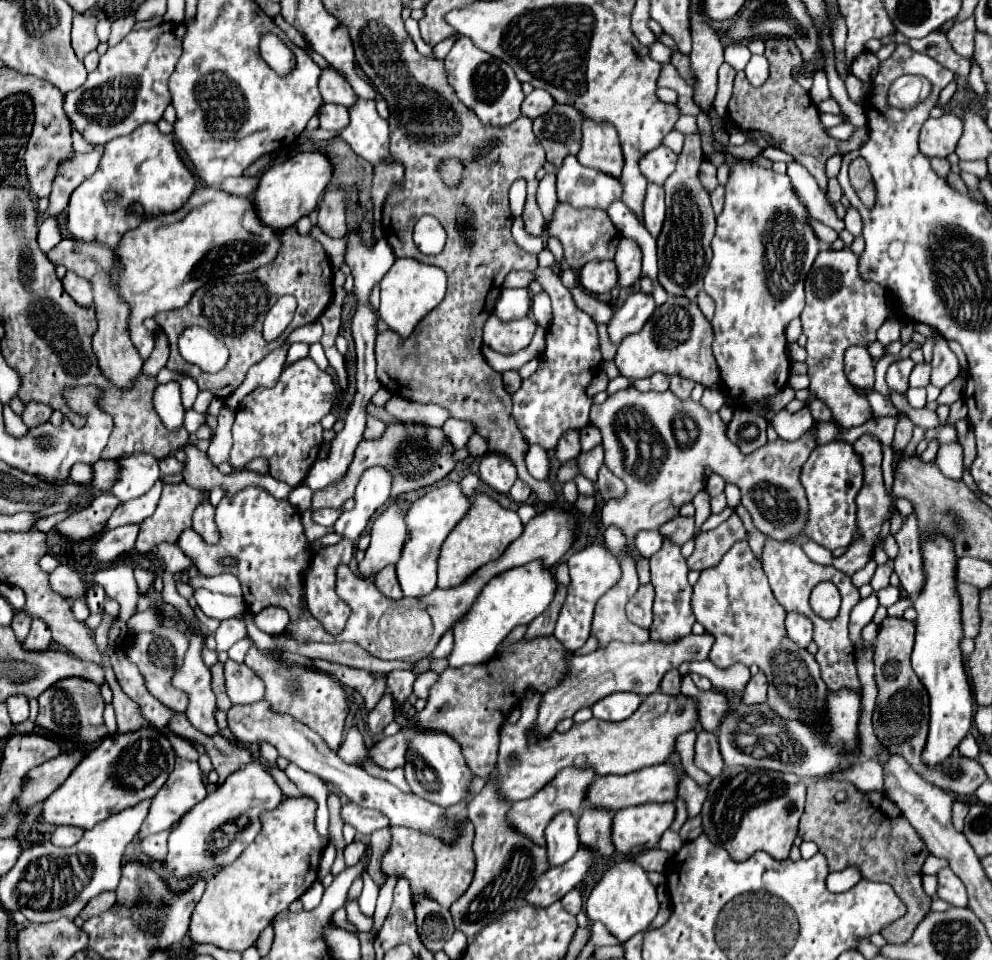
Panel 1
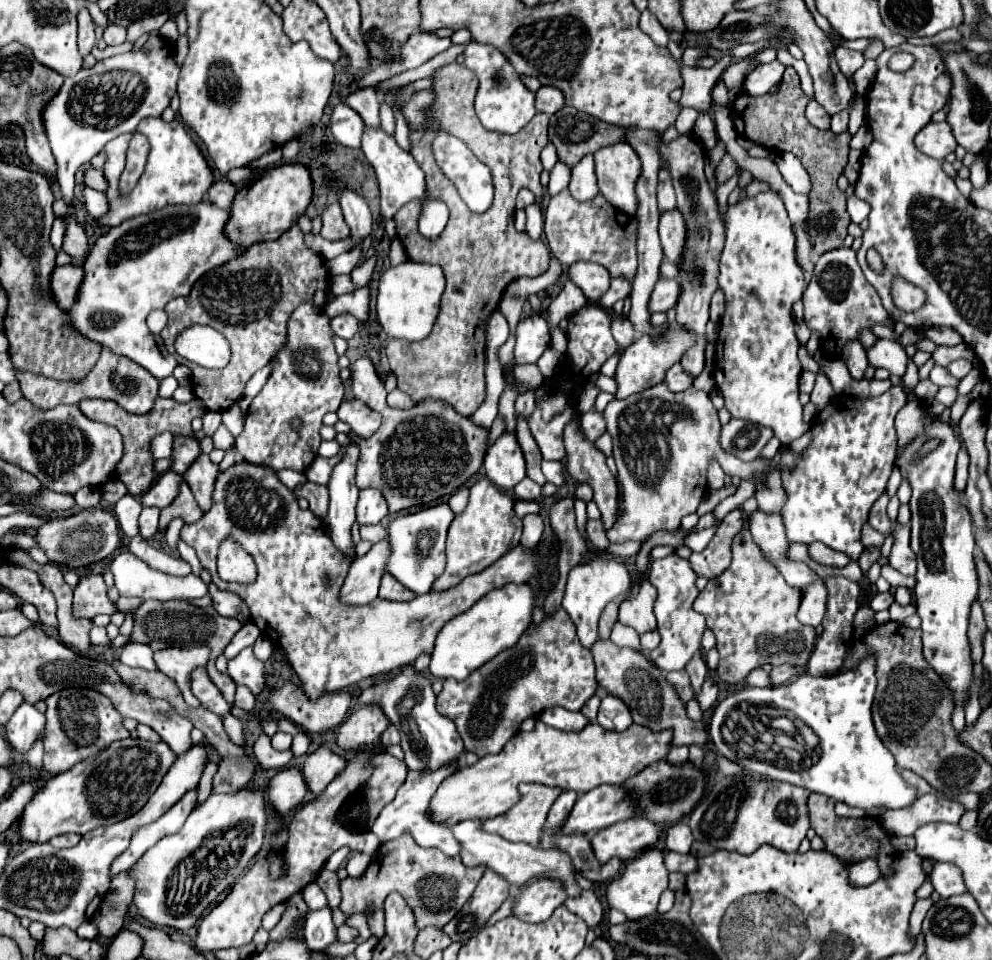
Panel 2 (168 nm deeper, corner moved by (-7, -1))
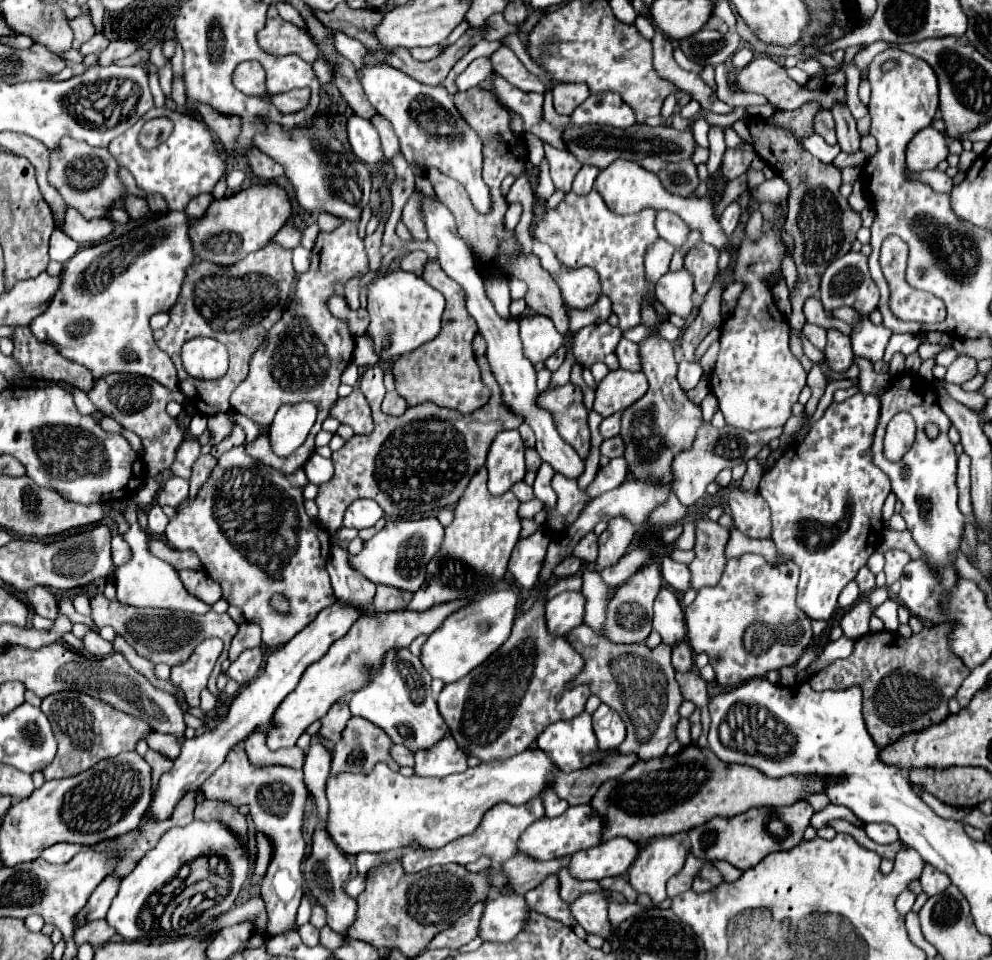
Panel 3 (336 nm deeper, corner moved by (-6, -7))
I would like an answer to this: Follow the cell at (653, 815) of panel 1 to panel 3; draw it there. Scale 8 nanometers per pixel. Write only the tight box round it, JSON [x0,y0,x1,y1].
[568,839,638,881]

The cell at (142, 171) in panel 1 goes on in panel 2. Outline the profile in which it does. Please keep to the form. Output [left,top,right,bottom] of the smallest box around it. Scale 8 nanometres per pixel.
[95,117,213,229]

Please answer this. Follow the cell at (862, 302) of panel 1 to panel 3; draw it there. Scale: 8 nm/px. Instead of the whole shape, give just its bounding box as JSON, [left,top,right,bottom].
[820,253,878,315]

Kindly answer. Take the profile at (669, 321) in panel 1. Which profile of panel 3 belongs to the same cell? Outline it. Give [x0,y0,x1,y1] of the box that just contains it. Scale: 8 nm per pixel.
[594,371,648,417]

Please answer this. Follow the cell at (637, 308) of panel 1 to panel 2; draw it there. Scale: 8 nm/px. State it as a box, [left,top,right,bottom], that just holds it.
[647,279,679,313]

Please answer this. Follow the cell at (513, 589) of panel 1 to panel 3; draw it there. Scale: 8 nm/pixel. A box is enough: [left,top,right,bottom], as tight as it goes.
[420,591,518,683]

